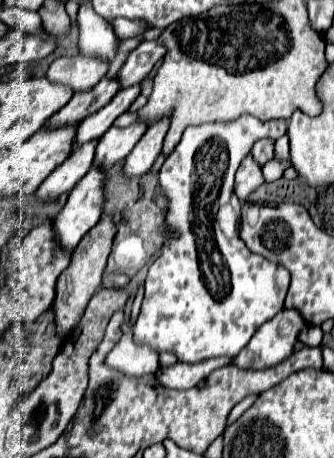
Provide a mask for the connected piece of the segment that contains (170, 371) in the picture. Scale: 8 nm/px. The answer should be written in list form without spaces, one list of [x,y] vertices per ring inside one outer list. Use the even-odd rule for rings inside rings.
[[[217,357],[196,364],[186,364],[186,362],[176,362],[174,366],[160,368],[156,372],[156,378],[164,384],[165,388],[194,388],[198,382],[205,379],[210,372],[215,369],[231,364],[232,358]]]

